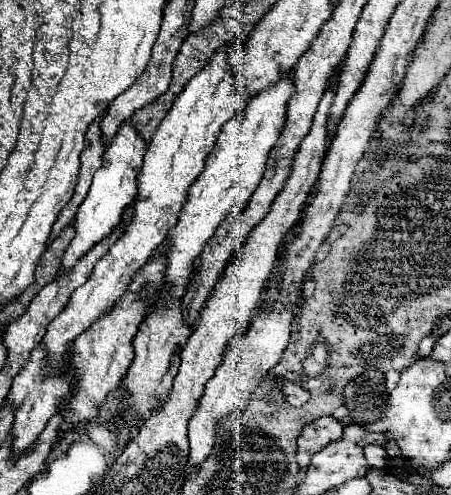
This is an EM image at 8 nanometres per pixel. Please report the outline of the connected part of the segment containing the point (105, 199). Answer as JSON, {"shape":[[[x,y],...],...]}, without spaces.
{"shape":[[[132,122],[122,124],[120,132],[114,136],[114,140],[110,142],[110,146],[104,152],[104,162],[102,168],[94,174],[92,178],[92,186],[88,190],[88,196],[84,198],[84,202],[78,208],[74,226],[76,226],[76,236],[70,242],[64,258],[62,258],[62,270],[72,268],[96,242],[100,242],[104,236],[108,236],[112,232],[112,228],[120,222],[124,208],[134,200],[134,196],[138,194],[138,172],[142,170],[142,158],[146,154],[146,142],[138,136],[138,130],[134,128]]]}

